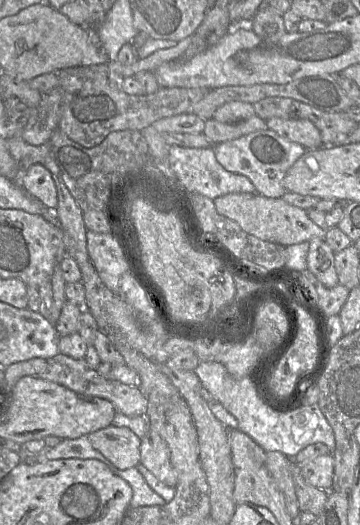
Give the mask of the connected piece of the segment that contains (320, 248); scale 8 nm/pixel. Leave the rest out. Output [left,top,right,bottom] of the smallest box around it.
[307,238,339,288]

